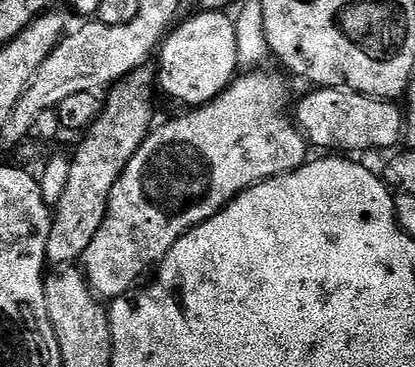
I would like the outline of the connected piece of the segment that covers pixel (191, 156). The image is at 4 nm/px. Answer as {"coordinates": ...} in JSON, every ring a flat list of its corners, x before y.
{"coordinates":[[264,68,253,69,251,72,244,72,233,81,228,89,223,90,218,97,212,102,207,102,205,106,197,106,189,109,188,114,184,114,181,118,172,118,165,126,157,125,148,138,138,148,138,152,134,152,134,156,130,160,130,164,126,164,126,168,122,172,122,176,118,180,118,184,114,184,114,192,110,196,110,204,108,205,108,214,104,218,102,228,98,228,98,236,94,236,94,240,90,240,90,248,86,248,82,259,82,273,88,279,89,288,94,291,96,297,101,300,115,300,121,298,123,294,128,293,137,285,136,282,140,278,143,270,155,267,164,261,164,258,170,252,170,248,178,239,186,232,193,230,198,224,202,224,206,220,210,220,219,210,230,205,235,198,248,190,251,186,256,186,260,182,265,182,267,178,277,178,279,174,288,174,291,170,298,169,309,161,310,143,304,134,298,129,295,121,290,117,290,102,288,106,288,86,276,74,267,74]]}

